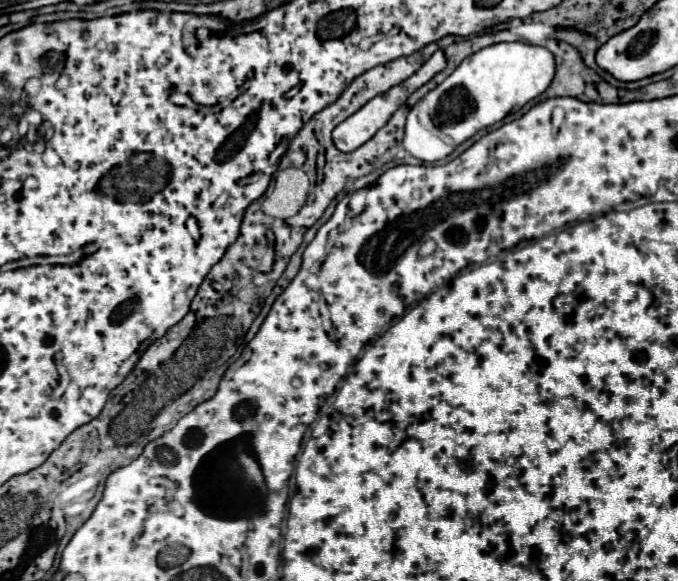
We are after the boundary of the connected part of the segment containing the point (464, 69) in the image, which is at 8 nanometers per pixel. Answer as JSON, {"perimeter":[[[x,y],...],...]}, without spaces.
{"perimeter":[[[502,42],[482,48],[434,90],[430,90],[408,114],[404,148],[422,162],[444,160],[452,150],[478,130],[500,122],[514,108],[522,108],[540,96],[554,78],[552,52],[524,42]]]}

